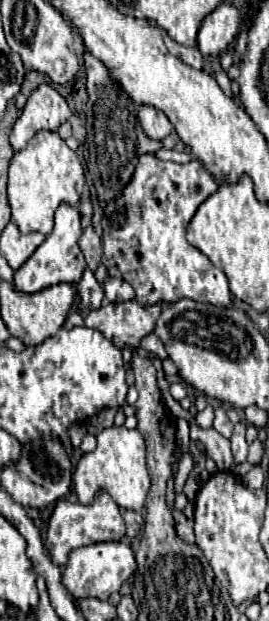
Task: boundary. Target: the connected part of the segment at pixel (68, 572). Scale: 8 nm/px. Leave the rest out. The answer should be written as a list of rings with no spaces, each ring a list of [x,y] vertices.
[[[105,541],[97,545],[79,547],[69,555],[67,565],[63,567],[63,583],[75,599],[81,597],[97,597],[107,599],[111,591],[119,591],[125,581],[135,573],[137,563],[129,543],[123,541]]]

